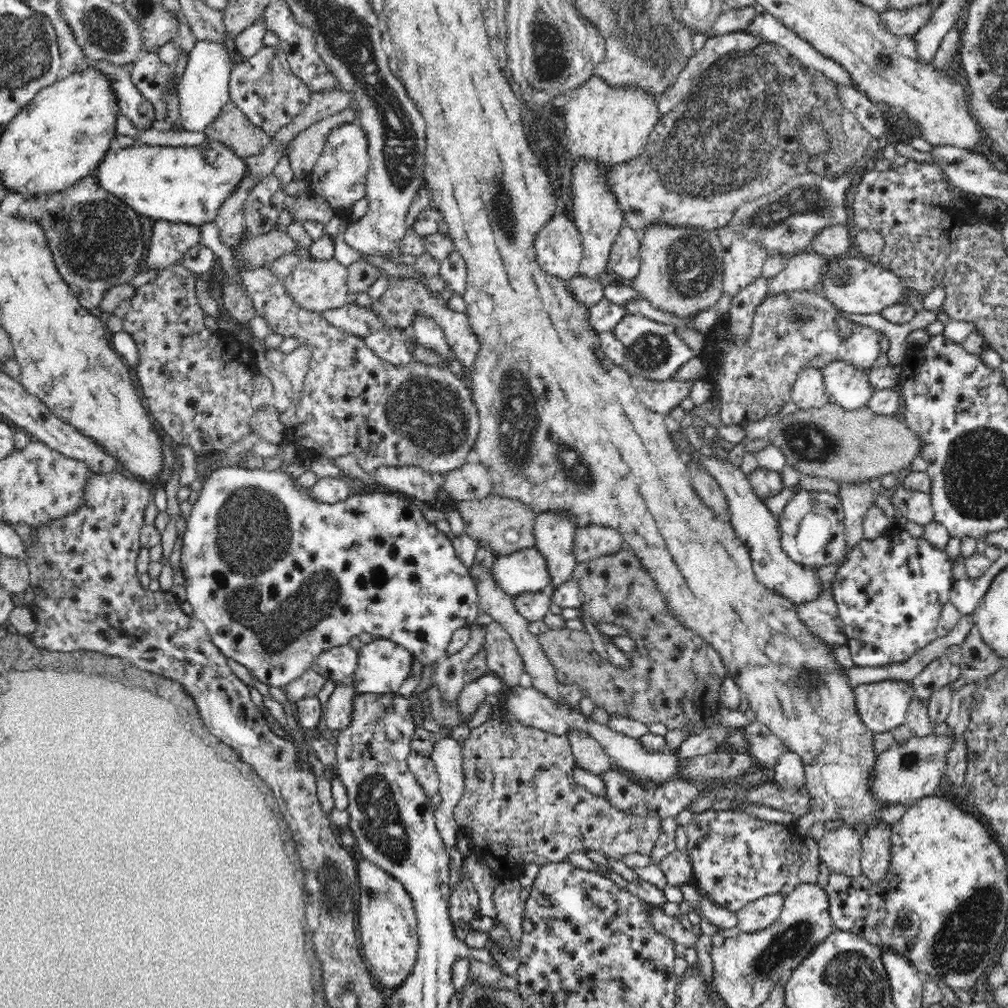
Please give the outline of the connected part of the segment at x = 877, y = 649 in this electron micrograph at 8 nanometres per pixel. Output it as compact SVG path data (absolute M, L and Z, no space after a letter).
M892 527L873 541L862 539L850 558L839 568L834 594L839 608L847 646L856 666L888 666L907 661L917 650L937 639L936 626L944 604L950 601L954 580L954 558L936 549L924 537L913 537L904 528Z

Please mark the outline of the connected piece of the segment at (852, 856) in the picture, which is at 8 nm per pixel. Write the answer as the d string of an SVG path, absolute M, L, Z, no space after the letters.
M844 824L817 841L823 862L832 873L858 876L861 872L863 832Z

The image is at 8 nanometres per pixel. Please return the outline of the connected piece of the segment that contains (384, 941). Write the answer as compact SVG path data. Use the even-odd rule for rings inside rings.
M362 859L357 866L360 877L358 924L363 959L379 986L399 986L412 974L419 936L412 897L402 882L383 868Z

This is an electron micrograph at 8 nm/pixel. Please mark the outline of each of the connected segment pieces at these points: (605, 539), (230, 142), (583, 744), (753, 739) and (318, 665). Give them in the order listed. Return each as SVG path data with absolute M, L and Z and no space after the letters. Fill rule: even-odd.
M588 525L574 528L574 557L577 562L617 553L625 547L619 530L610 526Z
M231 98L204 132L209 140L221 140L238 154L248 157L260 152L270 140L270 133L256 126Z
M571 732L569 737L580 769L599 778L615 769L612 760L592 738L578 732Z
M750 720L750 724L743 728L743 733L748 753L764 767L775 767L788 750L785 742L760 721Z
M338 644L316 654L311 667L327 679L340 683L342 679L356 670L358 651L347 644Z

